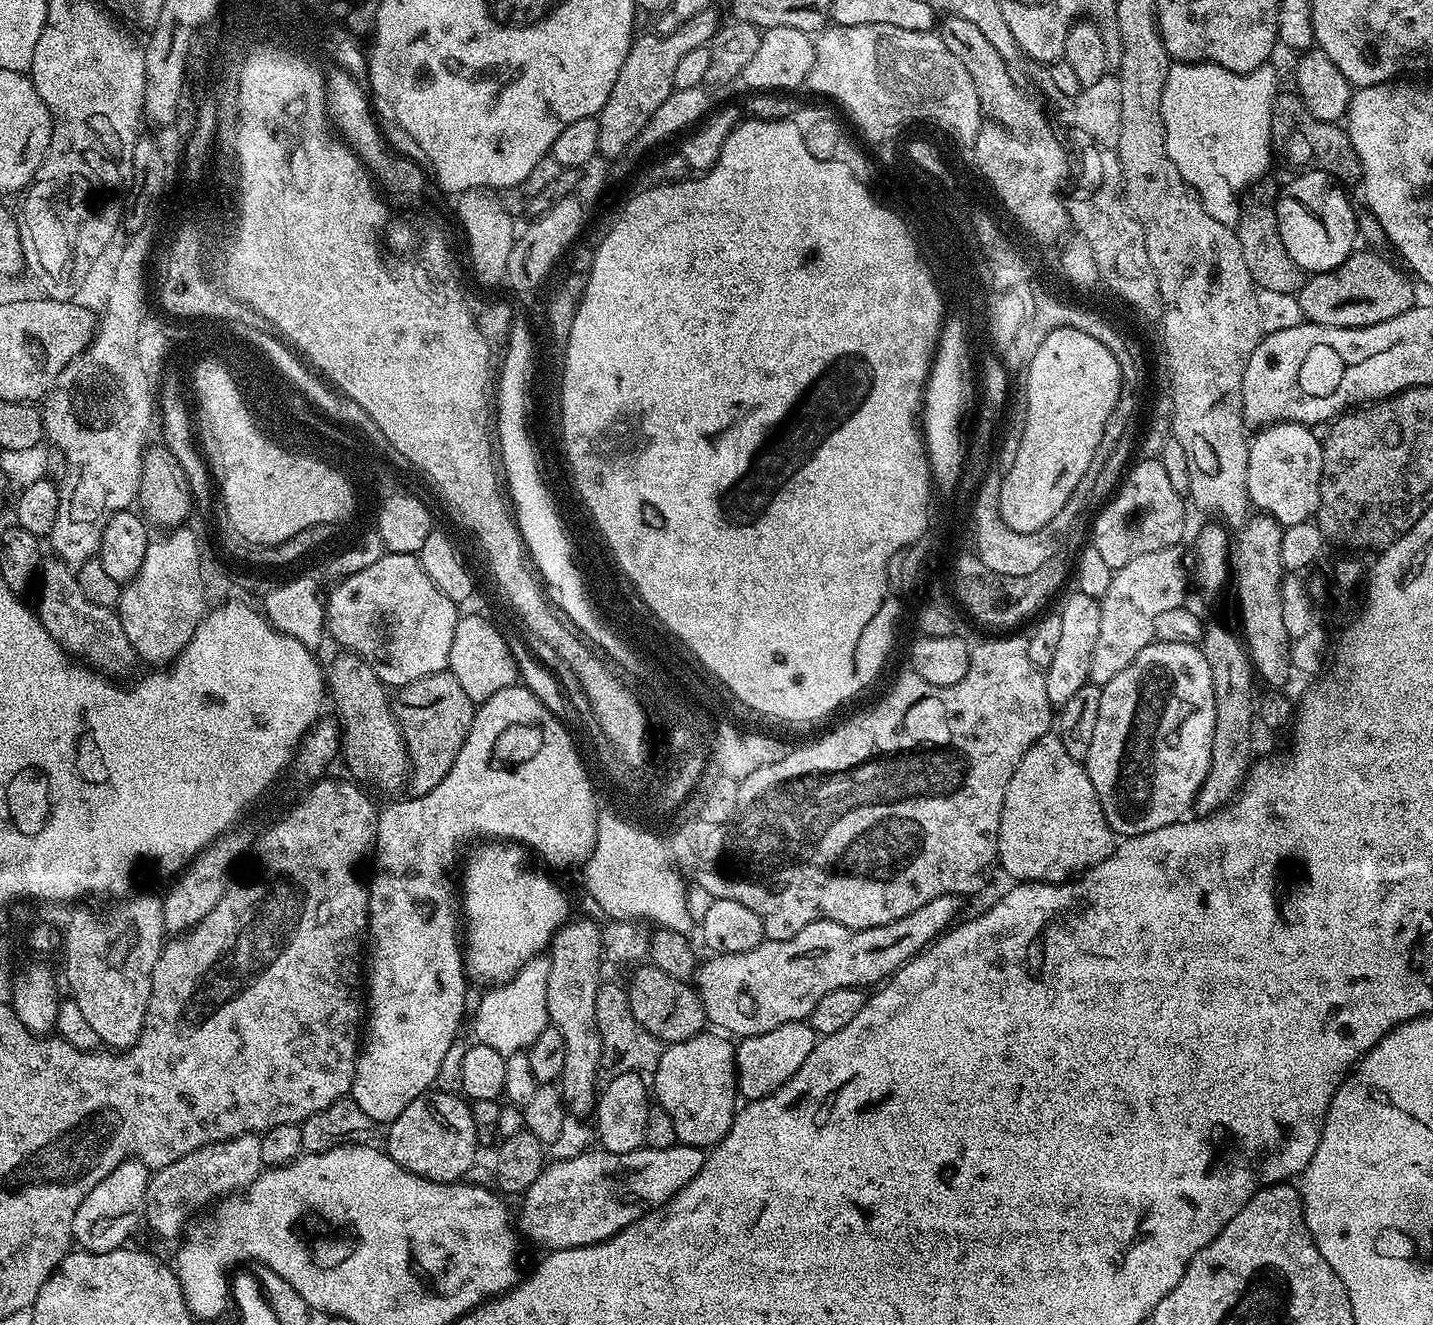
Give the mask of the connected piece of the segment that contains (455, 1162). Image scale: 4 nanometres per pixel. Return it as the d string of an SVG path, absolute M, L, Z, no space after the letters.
M429 1090L414 1098L414 1102L387 1125L386 1131L388 1156L394 1158L398 1166L427 1180L443 1184L463 1181L476 1160L478 1141L472 1110L469 1101L455 1092Z

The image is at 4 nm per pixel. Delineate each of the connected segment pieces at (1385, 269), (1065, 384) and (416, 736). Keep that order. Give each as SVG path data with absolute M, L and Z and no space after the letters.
M1353 251L1332 272L1318 272L1305 279L1298 294L1305 321L1339 328L1365 328L1386 318L1398 318L1398 314L1417 303L1417 285L1399 263L1391 264L1376 252L1360 251Z
M1066 327L1054 330L1047 335L1042 346L1031 353L1029 360L1032 361L1028 364L1028 381L1024 384L1028 409L1022 412L1024 429L1020 433L1021 445L1015 455L1014 466L1003 473L1000 500L1000 517L1010 530L1018 530L1022 534L1042 530L1042 526L1046 526L1046 522L1050 522L1050 518L1066 506L1066 498L1074 494L1074 486L1078 486L1082 474L1086 473L1086 466L1090 466L1102 440L1106 418L1110 418L1120 392L1120 372L1114 354L1080 330Z
M450 670L418 678L397 692L400 693L391 701L391 709L408 750L410 792L412 796L425 796L450 774L450 766L454 766L454 758L458 758L458 750L462 750L466 734L470 734L477 705Z

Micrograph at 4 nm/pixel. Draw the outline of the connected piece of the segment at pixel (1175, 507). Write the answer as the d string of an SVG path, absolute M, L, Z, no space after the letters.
M1159 458L1138 460L1127 469L1118 491L1096 513L1090 528L1091 547L1102 554L1106 566L1113 570L1126 566L1126 562L1138 558L1138 554L1179 545L1184 536L1185 497L1174 490L1166 475L1166 466L1162 466Z

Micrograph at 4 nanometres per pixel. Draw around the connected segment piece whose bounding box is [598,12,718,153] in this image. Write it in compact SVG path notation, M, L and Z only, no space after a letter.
M696 12L689 20L687 18L678 25L674 34L666 34L665 36L655 34L649 34L649 36L637 35L633 39L630 54L626 54L626 62L622 62L622 70L618 70L618 79L614 81L614 90L610 90L610 98L606 98L606 106L602 106L598 117L598 146L602 147L604 152L615 153L620 151L620 148L628 143L632 135L636 135L646 126L646 122L650 121L650 116L673 91L672 79L680 59L685 54L690 54L690 50L705 47L717 31L718 23L716 24L714 13Z

